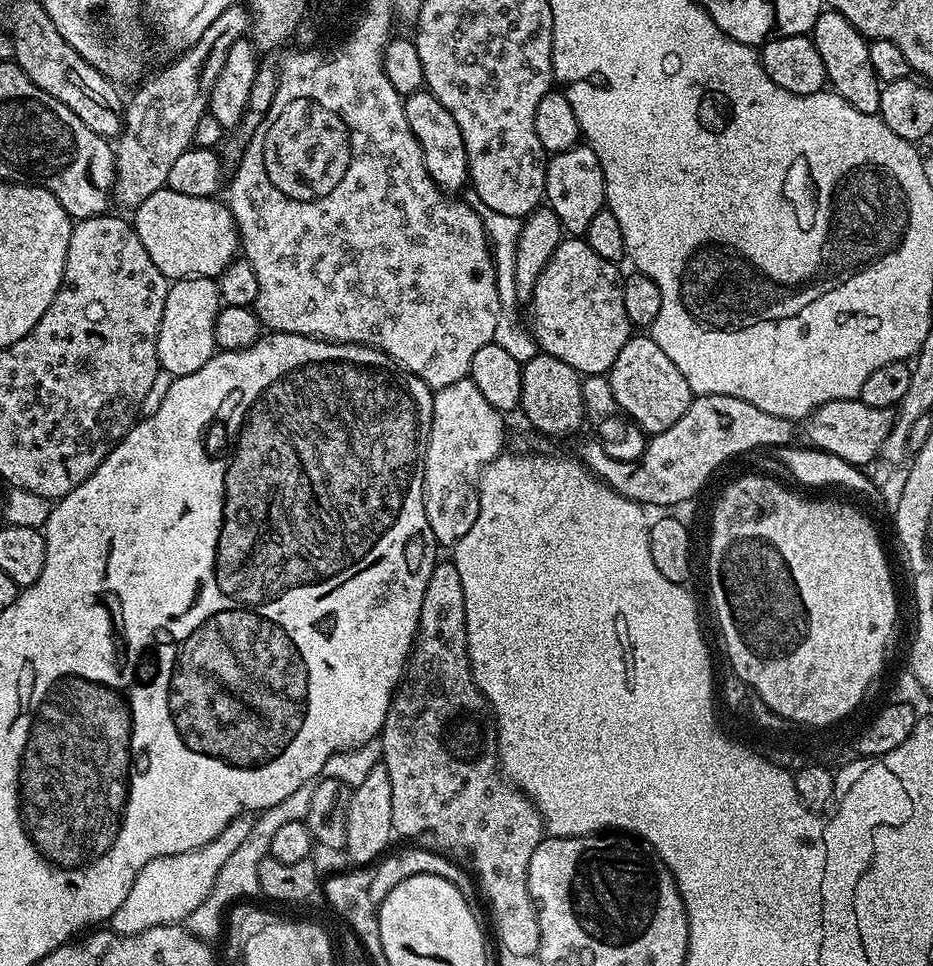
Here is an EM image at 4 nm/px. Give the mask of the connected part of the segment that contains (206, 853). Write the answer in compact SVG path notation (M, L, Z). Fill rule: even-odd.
M243 812L230 821L226 830L222 830L213 840L206 842L206 846L186 850L182 854L154 858L154 862L146 862L146 866L138 870L138 878L134 878L130 894L126 894L122 906L114 910L110 921L111 931L123 936L136 936L154 926L180 924L190 914L194 914L194 909L206 902L214 886L214 878L218 878L218 870L222 870L226 858L230 858L230 854L234 854L234 850L242 846L255 821L255 812Z

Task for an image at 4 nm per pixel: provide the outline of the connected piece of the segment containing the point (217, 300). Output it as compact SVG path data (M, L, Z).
M188 276L184 280L173 280L169 283L166 310L162 310L162 326L158 326L158 362L163 371L169 372L175 378L194 374L194 370L202 370L202 366L210 362L210 358L218 351L215 322L221 307L220 286L211 276Z

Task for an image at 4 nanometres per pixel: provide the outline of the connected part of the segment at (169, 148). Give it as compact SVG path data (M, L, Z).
M234 2L202 34L200 41L181 51L173 64L168 64L157 76L151 76L135 89L132 101L124 110L124 130L114 144L116 153L116 187L114 200L135 210L154 190L165 187L178 157L193 147L192 139L198 122L212 103L212 91L224 69L224 63L234 42L245 39L250 32L250 12L243 3Z

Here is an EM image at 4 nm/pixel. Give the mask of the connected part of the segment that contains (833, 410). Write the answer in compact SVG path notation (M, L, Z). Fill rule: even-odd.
M859 398L854 400L831 400L817 408L807 417L802 428L802 436L813 448L820 448L846 462L859 466L868 466L875 456L879 457L884 450L884 443L892 429L894 412L891 408L866 406Z

